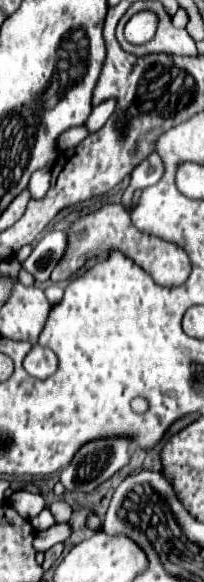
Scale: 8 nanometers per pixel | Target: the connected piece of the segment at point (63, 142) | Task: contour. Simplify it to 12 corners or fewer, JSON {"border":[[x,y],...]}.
{"border":[[76,126],[58,138],[60,150],[76,148],[88,136],[86,126]]}

